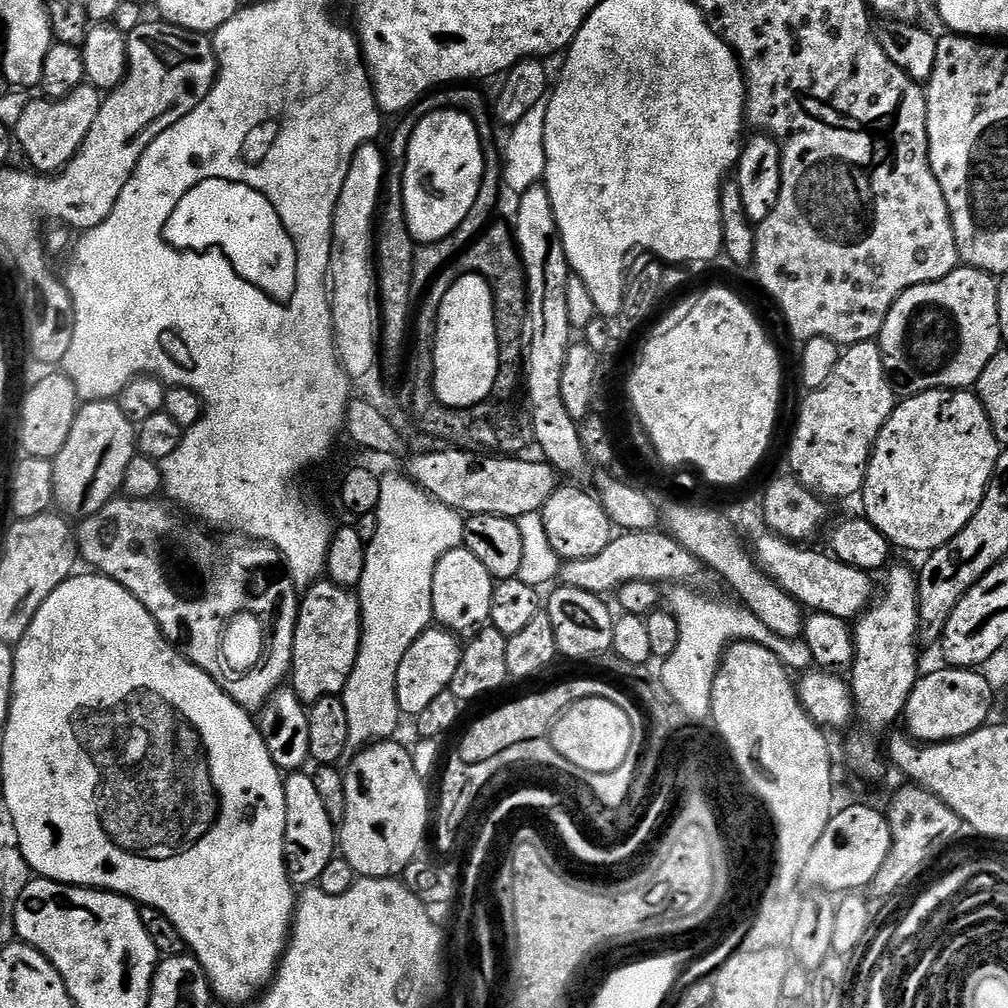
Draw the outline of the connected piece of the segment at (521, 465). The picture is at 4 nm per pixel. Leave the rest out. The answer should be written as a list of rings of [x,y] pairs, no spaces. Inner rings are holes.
[[[449,447],[440,451],[444,452],[424,452],[421,456],[414,457],[408,464],[406,475],[417,489],[429,492],[435,500],[450,506],[455,512],[461,514],[468,516],[490,514],[517,521],[524,514],[540,512],[550,498],[550,494],[554,494],[558,487],[556,469],[539,459],[536,459],[537,461],[524,460],[528,458],[513,458],[508,454],[477,454]]]

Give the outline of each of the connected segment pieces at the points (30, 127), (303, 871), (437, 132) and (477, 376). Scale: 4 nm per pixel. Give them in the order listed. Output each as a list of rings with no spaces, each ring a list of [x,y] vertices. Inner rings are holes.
[[[85,82],[60,100],[39,99],[29,99],[26,110],[22,110],[22,116],[14,125],[14,140],[37,173],[55,174],[71,162],[82,142],[86,142],[86,134],[90,134],[90,126],[94,126],[94,118],[98,118],[102,92],[92,83]]]
[[[297,770],[284,781],[286,794],[286,834],[284,835],[284,865],[288,879],[296,886],[312,886],[322,878],[322,869],[338,852],[338,828],[322,803],[311,775]]]
[[[437,108],[426,113],[412,132],[408,151],[404,153],[404,178],[402,181],[404,185],[404,221],[408,224],[408,233],[412,235],[413,241],[417,245],[424,245],[436,243],[439,240],[446,239],[447,236],[455,236],[458,226],[462,226],[462,222],[466,222],[466,218],[474,206],[474,198],[478,198],[478,190],[482,186],[483,177],[484,151],[482,150],[482,142],[478,138],[478,130],[474,126],[474,122],[469,118],[467,112],[462,112],[458,108]]]
[[[475,272],[457,275],[450,290],[440,296],[440,313],[436,315],[436,345],[430,353],[436,397],[451,408],[485,403],[498,378],[499,349],[490,286]]]

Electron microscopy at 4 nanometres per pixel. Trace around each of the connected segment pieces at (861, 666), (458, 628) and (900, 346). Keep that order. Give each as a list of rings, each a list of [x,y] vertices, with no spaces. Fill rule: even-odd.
[[[904,564],[887,569],[884,593],[860,613],[852,628],[856,653],[850,669],[852,702],[858,724],[868,732],[884,732],[904,714],[918,679],[916,648],[920,635],[918,618],[918,576]]]
[[[463,546],[442,554],[438,566],[434,566],[432,583],[432,618],[439,627],[452,632],[457,638],[467,638],[490,621],[490,601],[494,599],[497,581],[493,580],[490,570],[470,550]]]
[[[961,266],[946,278],[907,288],[894,302],[878,337],[892,391],[907,398],[939,388],[968,390],[1002,347],[997,277]]]

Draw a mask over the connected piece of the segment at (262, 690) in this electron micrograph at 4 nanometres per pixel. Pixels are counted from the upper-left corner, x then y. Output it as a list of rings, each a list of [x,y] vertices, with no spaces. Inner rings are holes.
[[[117,498],[111,500],[106,506],[102,506],[102,510],[98,510],[93,516],[83,517],[83,519],[79,521],[80,528],[78,524],[78,527],[75,529],[79,559],[83,561],[83,563],[85,560],[85,562],[92,567],[89,569],[95,570],[101,576],[108,576],[114,582],[121,584],[126,590],[130,590],[130,594],[134,594],[134,598],[138,598],[138,602],[142,602],[142,606],[146,606],[146,610],[154,618],[154,622],[158,622],[158,626],[162,630],[164,639],[170,641],[170,643],[173,644],[173,646],[175,646],[187,660],[194,662],[194,666],[206,670],[206,674],[210,674],[210,678],[214,678],[214,682],[218,682],[218,686],[222,686],[224,693],[230,698],[234,698],[234,702],[238,702],[238,706],[242,706],[249,710],[258,710],[264,703],[266,703],[266,701],[268,701],[270,694],[274,694],[277,689],[289,679],[292,671],[294,634],[296,633],[296,623],[298,622],[301,602],[301,597],[298,595],[298,589],[296,585],[292,583],[280,556],[270,545],[261,544],[259,542],[240,542],[244,544],[238,545],[237,548],[230,549],[229,552],[223,552],[222,549],[216,548],[215,542],[212,541],[210,537],[204,536],[205,529],[201,527],[199,523],[185,518],[179,511],[169,507],[167,503],[164,503],[165,505],[160,503],[161,501],[159,499],[130,500],[127,498]],[[239,612],[249,612],[250,614],[257,616],[260,620],[260,628],[264,631],[264,640],[266,643],[263,645],[260,660],[253,668],[251,668],[251,670],[249,670],[249,672],[233,674],[227,670],[222,670],[221,661],[218,659],[218,637],[223,633],[224,625],[227,624],[232,617],[238,615]]]

